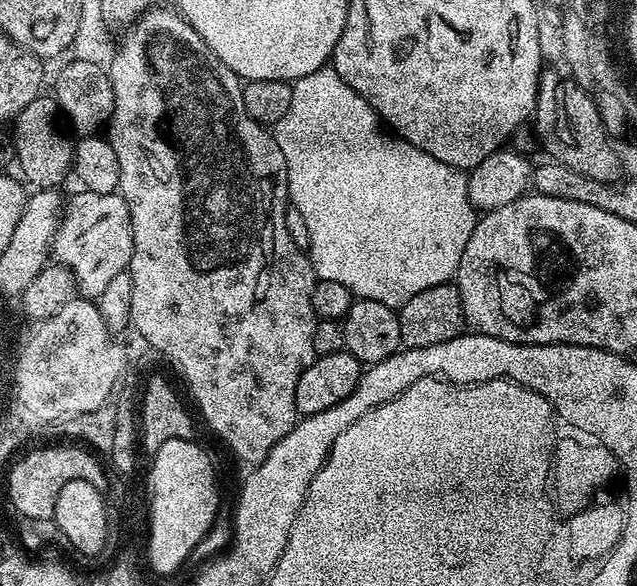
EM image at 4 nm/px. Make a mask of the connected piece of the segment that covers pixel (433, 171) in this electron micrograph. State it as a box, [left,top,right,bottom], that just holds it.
[271,68,479,308]

